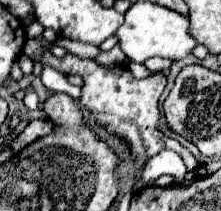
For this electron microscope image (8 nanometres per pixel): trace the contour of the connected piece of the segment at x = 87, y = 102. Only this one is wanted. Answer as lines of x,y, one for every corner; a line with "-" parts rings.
50,52
44,54
44,62
50,64
52,68
56,68
62,74
78,74
78,76
84,76
80,104
86,106
94,114
94,118
108,132
118,134
126,142
132,144
132,154
136,158
138,174
142,172
146,160
152,158
154,154
158,154
164,148
178,152
190,172
194,172
198,168
198,160
192,156
192,152
188,148
184,148
176,140
164,136
156,128
158,126
158,118
160,118
158,100
160,100
160,96
162,96
162,92
166,88
166,76
162,72
150,74
144,80
136,80
130,74
130,70
126,68
126,64
114,64
114,68
106,68
106,66
100,66
94,60
88,60
88,58
78,58
78,56
72,56
72,54
66,54
62,58
54,58

